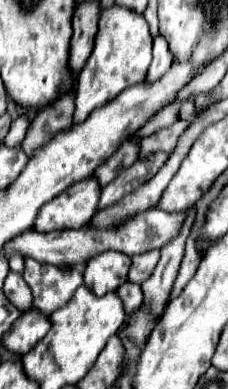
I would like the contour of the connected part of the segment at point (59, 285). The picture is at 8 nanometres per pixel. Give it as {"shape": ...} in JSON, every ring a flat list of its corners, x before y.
{"shape":[[24,259,24,281,34,293,34,309,42,313,54,313,64,307,72,293,82,285,82,267,56,267,40,265,38,261]]}

